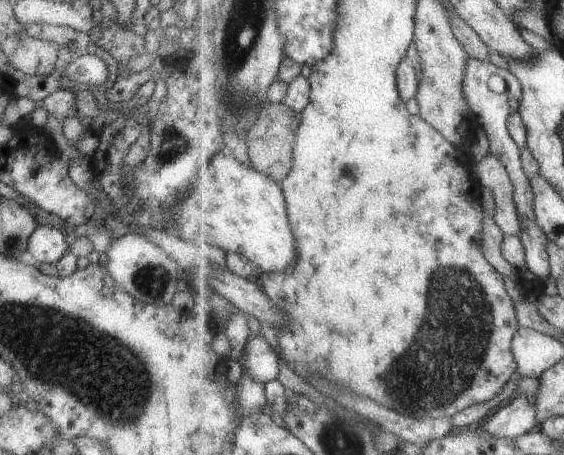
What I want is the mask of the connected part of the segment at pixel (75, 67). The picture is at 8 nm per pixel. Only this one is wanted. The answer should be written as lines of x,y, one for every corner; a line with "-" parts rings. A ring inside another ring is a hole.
81,55
74,61
66,64
65,70
61,75
70,80
76,80
91,87
93,84
100,85
108,75
105,63
95,55

